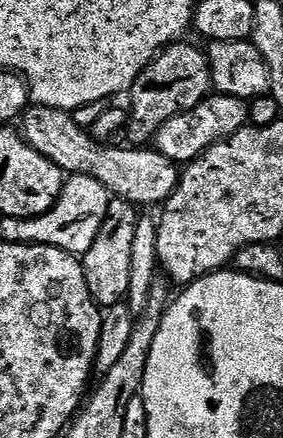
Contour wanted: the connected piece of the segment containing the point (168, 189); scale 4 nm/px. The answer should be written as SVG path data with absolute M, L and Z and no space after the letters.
M33 105L20 116L19 130L31 149L43 153L43 157L47 157L59 170L95 177L108 189L110 196L125 199L138 209L156 208L173 196L177 182L181 180L178 163L156 149L142 149L137 145L105 147L109 145L94 139L73 119L76 118L70 112Z

